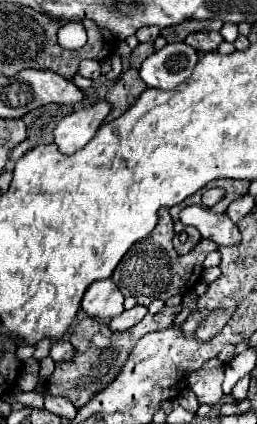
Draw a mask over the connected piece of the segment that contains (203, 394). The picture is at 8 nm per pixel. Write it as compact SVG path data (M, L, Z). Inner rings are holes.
M208 360L198 372L192 372L188 378L190 390L196 394L200 404L214 406L222 398L222 380L224 380L224 362Z

